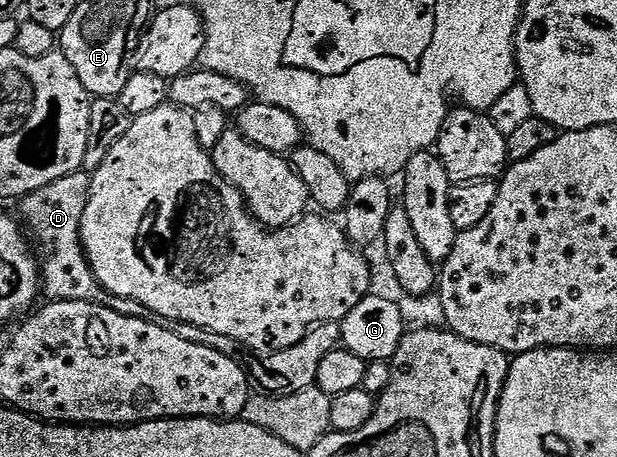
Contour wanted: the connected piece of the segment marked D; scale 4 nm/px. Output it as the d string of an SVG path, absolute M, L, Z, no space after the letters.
M82 171L70 173L37 191L27 194L18 202L23 212L22 224L26 232L33 238L37 250L37 260L41 266L41 293L47 301L92 301L101 307L109 307L117 311L117 315L129 315L129 319L145 319L145 323L153 323L157 327L165 327L173 331L173 335L187 340L189 343L201 343L213 351L221 351L221 355L238 358L241 346L225 335L211 333L208 329L193 327L193 323L165 319L149 307L137 303L128 297L113 295L101 287L101 283L93 275L91 264L83 250L81 239L81 219L85 215L85 203L89 203L91 190L91 174Z

